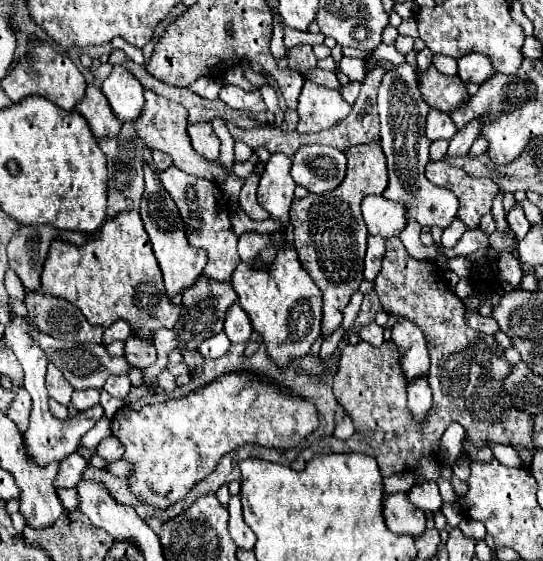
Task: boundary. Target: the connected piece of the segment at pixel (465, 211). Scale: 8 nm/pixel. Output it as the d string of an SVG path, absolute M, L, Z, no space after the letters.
M428 162L428 180L436 186L444 186L456 194L460 202L458 218L466 224L466 230L476 230L480 218L488 214L492 207L492 198L498 192L498 186L489 178L468 176L462 168L448 166L446 162Z

